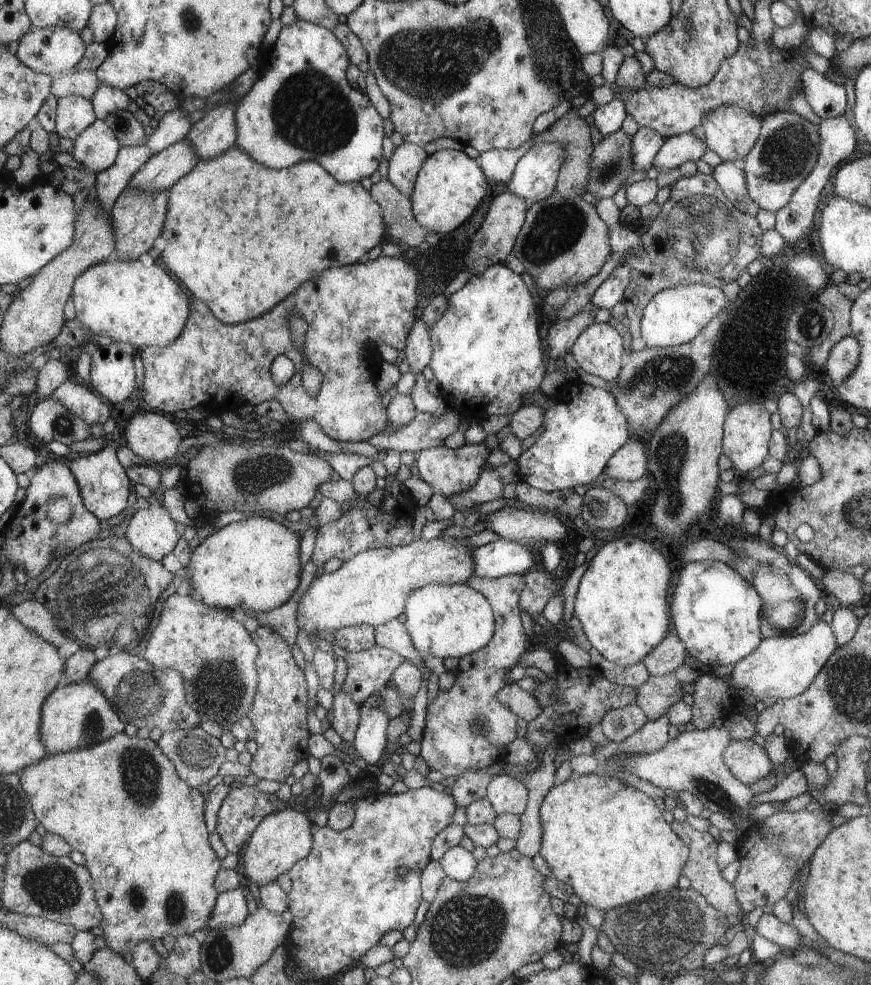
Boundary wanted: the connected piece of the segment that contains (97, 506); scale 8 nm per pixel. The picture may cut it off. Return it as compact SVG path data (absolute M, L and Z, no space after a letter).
M109 440L102 449L96 453L74 455L68 458L67 466L75 475L75 479L82 489L83 503L95 513L100 520L106 520L120 514L126 504L132 490L132 484L126 476L126 470L116 460L115 440Z

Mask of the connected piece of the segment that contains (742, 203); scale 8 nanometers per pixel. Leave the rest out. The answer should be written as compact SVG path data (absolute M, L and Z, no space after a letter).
M723 162L714 168L711 174L715 177L719 187L740 212L748 213L748 216L756 216L758 204L748 196L746 177L744 171L735 166L733 162Z

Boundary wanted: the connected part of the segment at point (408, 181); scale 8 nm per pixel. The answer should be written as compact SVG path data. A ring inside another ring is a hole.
M405 142L394 147L394 154L389 160L388 180L409 197L415 190L416 179L427 158L424 146Z

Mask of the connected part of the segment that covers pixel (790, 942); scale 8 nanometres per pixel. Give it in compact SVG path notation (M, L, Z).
M764 913L756 927L754 927L755 934L764 936L782 946L782 948L798 948L798 944L802 944L802 936L791 923L781 922L775 915L772 913Z

